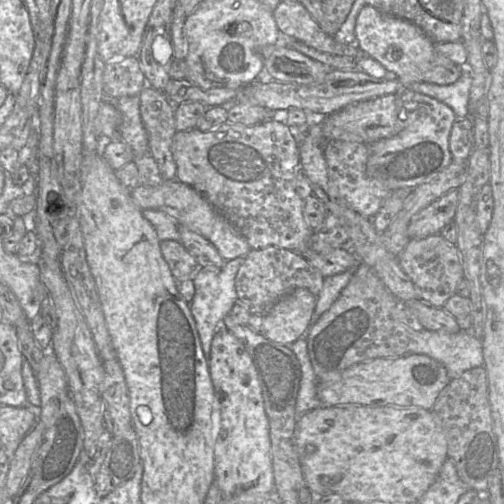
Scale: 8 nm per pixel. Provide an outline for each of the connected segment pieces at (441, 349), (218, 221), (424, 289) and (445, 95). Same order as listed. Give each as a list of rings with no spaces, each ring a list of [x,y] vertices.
[[[425,328],[416,331],[412,333],[408,352],[406,355],[422,354],[440,362],[450,380],[484,365],[482,341],[465,330],[454,334]]]
[[[172,180],[164,181],[154,187],[139,186],[131,190],[131,196],[142,211],[156,210],[165,212],[179,225],[185,226],[190,231],[207,239],[226,261],[246,257],[252,250],[247,240],[234,226],[219,214],[204,196],[186,184]]]
[[[440,235],[409,239],[398,259],[401,268],[416,287],[420,299],[433,307],[443,307],[445,302],[456,294],[459,282],[464,279],[458,248]]]
[[[466,68],[462,69],[462,75],[452,84],[416,83],[409,89],[447,105],[453,110],[457,119],[468,118],[472,77]]]

